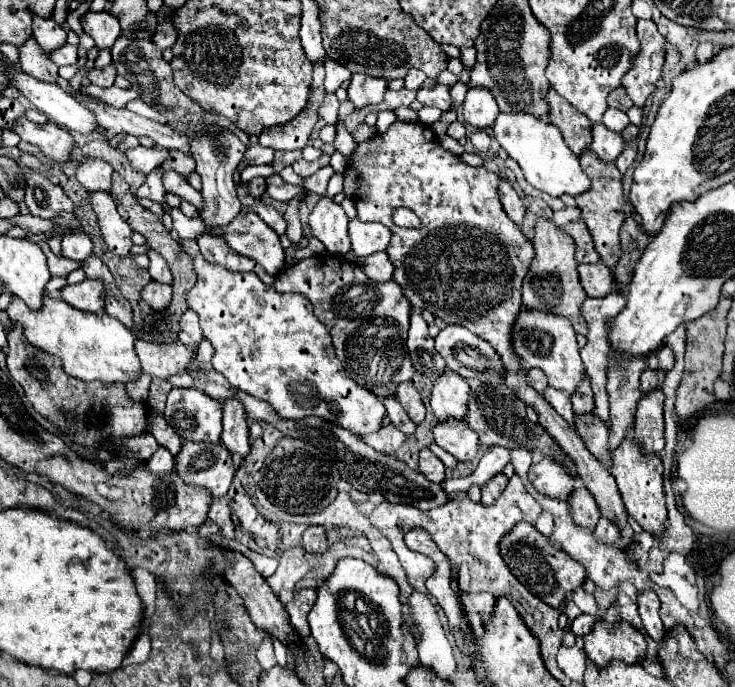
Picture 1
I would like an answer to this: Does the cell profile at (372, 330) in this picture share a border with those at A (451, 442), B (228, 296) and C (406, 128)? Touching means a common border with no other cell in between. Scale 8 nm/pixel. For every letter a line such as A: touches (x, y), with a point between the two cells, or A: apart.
A: apart
B: touches (331, 339)
C: touches (403, 293)

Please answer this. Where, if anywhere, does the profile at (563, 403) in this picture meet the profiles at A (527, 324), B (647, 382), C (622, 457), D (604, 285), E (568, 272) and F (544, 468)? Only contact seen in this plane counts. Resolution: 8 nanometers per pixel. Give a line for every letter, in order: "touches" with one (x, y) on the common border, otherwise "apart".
A: touches (560, 389)
B: apart
C: apart
D: apart
E: apart
F: apart

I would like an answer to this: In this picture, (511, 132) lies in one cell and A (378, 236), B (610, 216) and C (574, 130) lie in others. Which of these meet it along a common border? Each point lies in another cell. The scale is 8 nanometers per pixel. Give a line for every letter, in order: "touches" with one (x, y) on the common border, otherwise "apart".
A: apart
B: touches (586, 175)
C: touches (561, 137)

